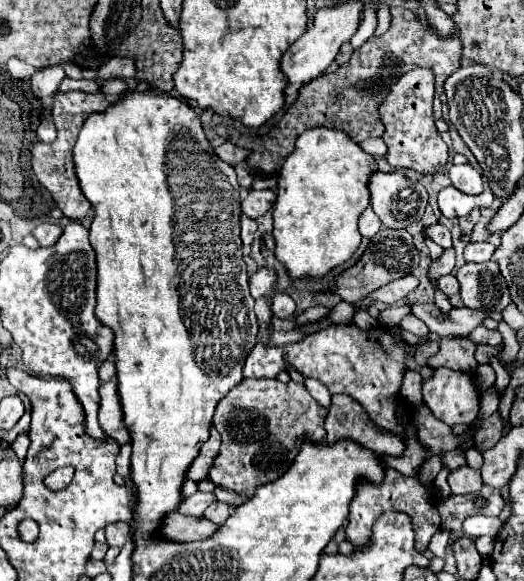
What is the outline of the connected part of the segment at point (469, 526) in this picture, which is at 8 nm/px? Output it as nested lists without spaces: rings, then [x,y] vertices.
[[[475,515],[467,517],[463,521],[463,531],[471,537],[481,537],[481,535],[491,535],[495,537],[497,531],[501,529],[501,519],[499,517],[487,517],[487,515]]]

